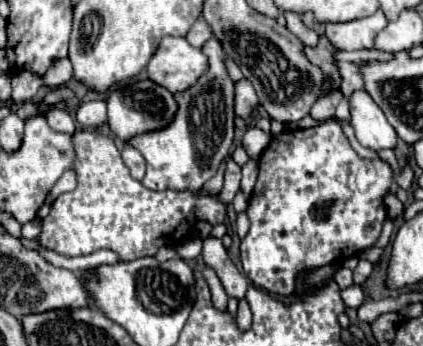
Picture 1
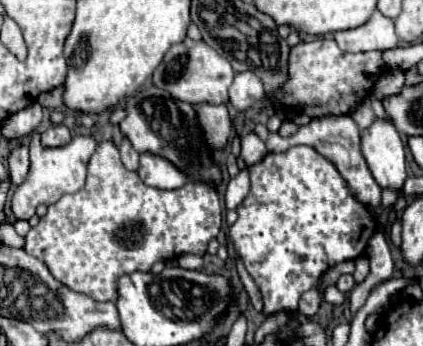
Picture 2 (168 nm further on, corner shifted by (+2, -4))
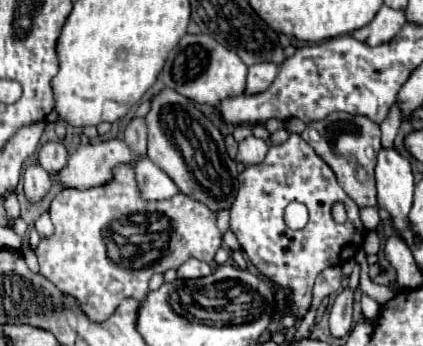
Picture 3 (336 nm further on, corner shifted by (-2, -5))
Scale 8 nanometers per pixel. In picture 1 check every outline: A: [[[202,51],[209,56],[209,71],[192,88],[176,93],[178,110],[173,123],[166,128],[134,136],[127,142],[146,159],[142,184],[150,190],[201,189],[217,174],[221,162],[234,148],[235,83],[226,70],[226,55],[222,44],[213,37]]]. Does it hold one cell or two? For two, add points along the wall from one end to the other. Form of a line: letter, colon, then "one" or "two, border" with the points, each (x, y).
A: one

